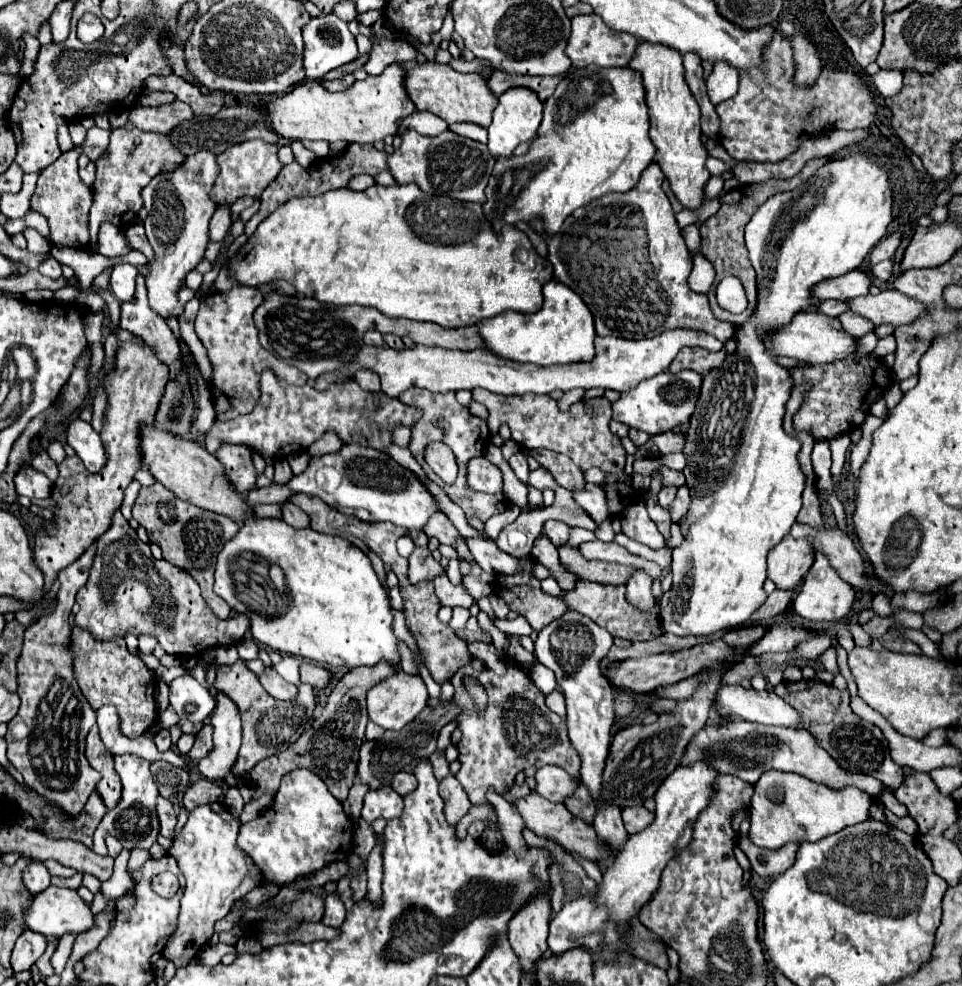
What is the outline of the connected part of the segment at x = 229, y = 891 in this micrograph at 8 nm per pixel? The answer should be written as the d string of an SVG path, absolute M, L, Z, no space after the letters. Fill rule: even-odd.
M198 806L188 814L188 822L178 834L170 854L178 860L178 866L186 878L186 888L180 898L178 924L170 940L166 942L162 956L182 968L198 958L202 948L214 934L214 924L222 920L232 906L244 898L252 888L264 886L262 870L236 848L240 820L226 810L212 810L212 806Z

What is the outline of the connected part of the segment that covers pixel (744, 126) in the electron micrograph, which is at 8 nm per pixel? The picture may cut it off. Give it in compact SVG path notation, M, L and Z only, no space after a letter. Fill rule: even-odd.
M774 32L774 40L770 40L770 44L766 46L766 72L750 72L750 76L742 76L742 72L738 74L740 74L738 94L716 106L720 118L720 144L736 160L780 162L792 152L796 152L806 138L816 138L834 130L868 128L876 116L876 106L868 86L862 82L858 74L850 72L848 68L822 66L822 72L814 84L798 86L794 82L796 64L792 56L792 44L790 38L784 34Z

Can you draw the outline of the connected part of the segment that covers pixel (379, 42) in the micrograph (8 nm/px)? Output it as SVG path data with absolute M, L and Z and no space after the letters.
M374 36L372 38L372 50L368 56L368 62L364 64L364 70L370 76L378 76L384 72L386 66L394 62L410 62L416 58L416 48L404 40L404 38L384 38L384 36Z

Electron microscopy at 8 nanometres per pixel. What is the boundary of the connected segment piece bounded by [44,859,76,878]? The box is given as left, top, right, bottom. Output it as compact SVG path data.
M52 859L45 861L44 864L52 876L70 878L70 876L74 876L74 874L76 874L76 870L74 870L74 868L66 868L66 866Z

